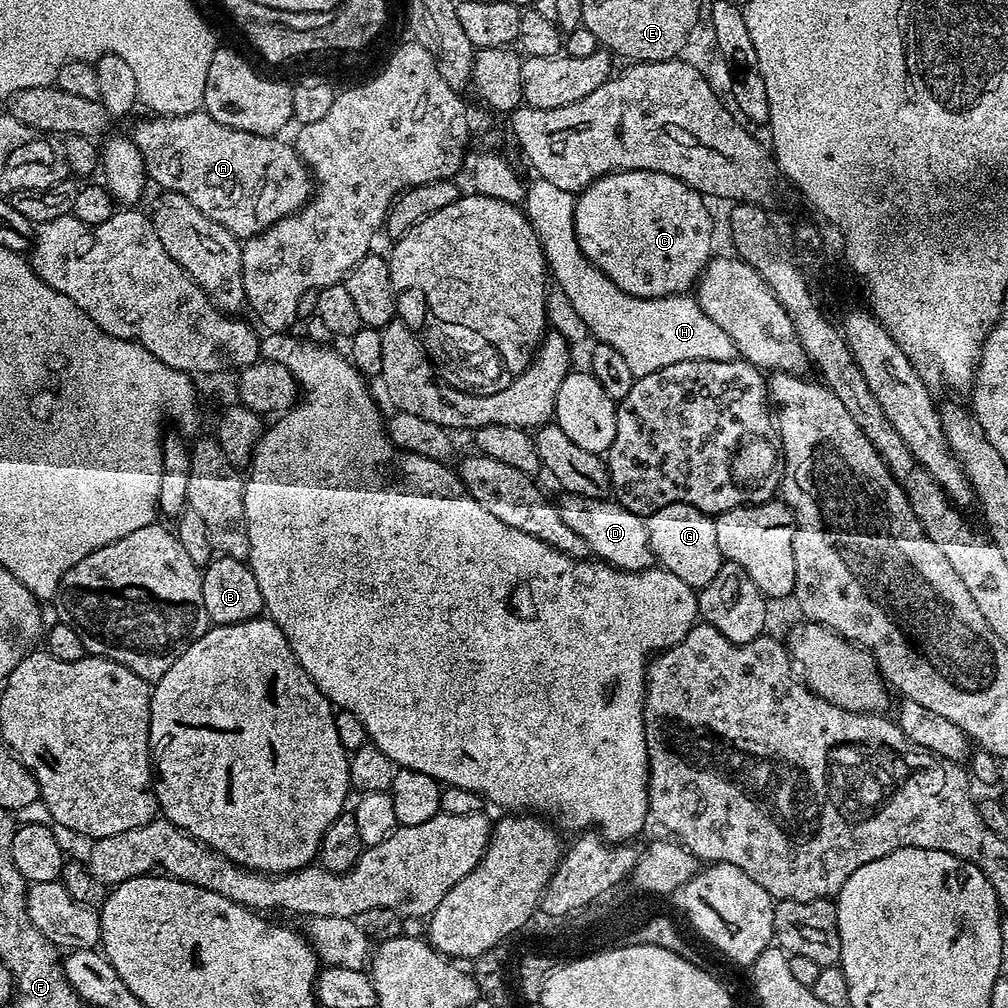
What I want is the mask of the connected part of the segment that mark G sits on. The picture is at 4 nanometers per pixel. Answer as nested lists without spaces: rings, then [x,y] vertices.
[[[671,504],[665,508],[660,508],[647,517],[647,527],[649,532],[649,546],[655,556],[655,563],[659,567],[670,570],[670,574],[682,578],[686,586],[697,590],[704,588],[710,582],[714,582],[714,574],[718,574],[720,567],[726,562],[722,550],[718,550],[718,533],[714,530],[715,519],[707,512],[700,512],[689,504]]]

